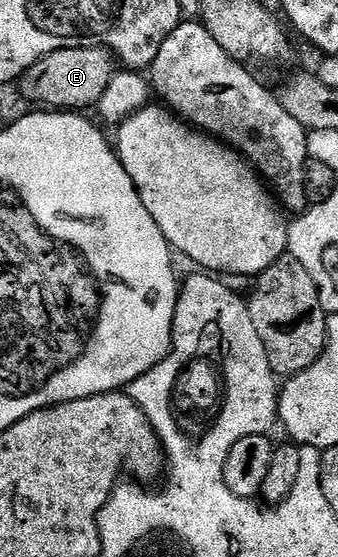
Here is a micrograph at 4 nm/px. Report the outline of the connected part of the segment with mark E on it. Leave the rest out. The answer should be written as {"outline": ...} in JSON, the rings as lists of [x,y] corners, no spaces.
{"outline":[[[101,46],[64,48],[36,60],[32,68],[22,73],[16,89],[22,93],[24,101],[35,102],[38,108],[46,107],[54,112],[86,112],[89,106],[90,109],[97,107],[100,96],[104,96],[108,84],[112,84],[115,73],[115,55]]]}

